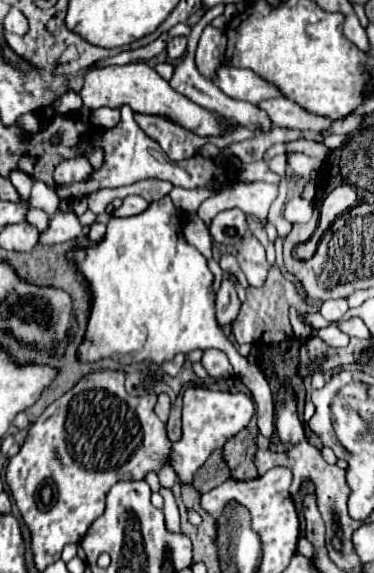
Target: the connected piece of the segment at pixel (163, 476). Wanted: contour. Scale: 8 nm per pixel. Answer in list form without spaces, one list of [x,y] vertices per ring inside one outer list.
[[[164,464],[164,466],[160,468],[158,478],[160,478],[160,486],[162,486],[162,488],[172,488],[174,482],[176,482],[176,474],[174,474],[174,470],[170,468],[170,464]]]

